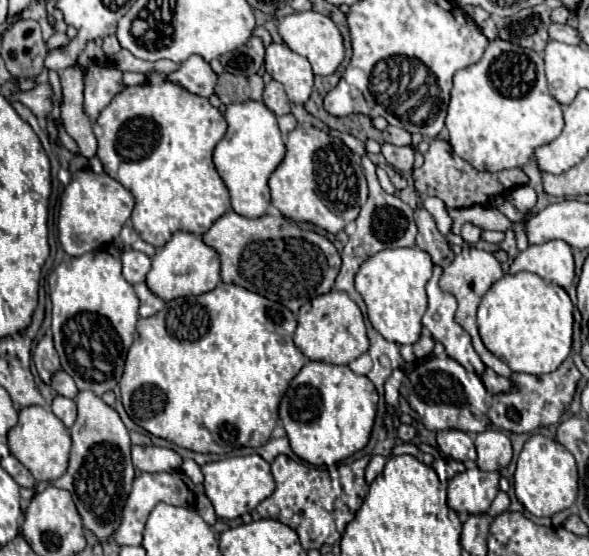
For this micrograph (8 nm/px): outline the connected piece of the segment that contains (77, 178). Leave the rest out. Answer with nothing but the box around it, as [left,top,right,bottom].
[58,170,134,256]

